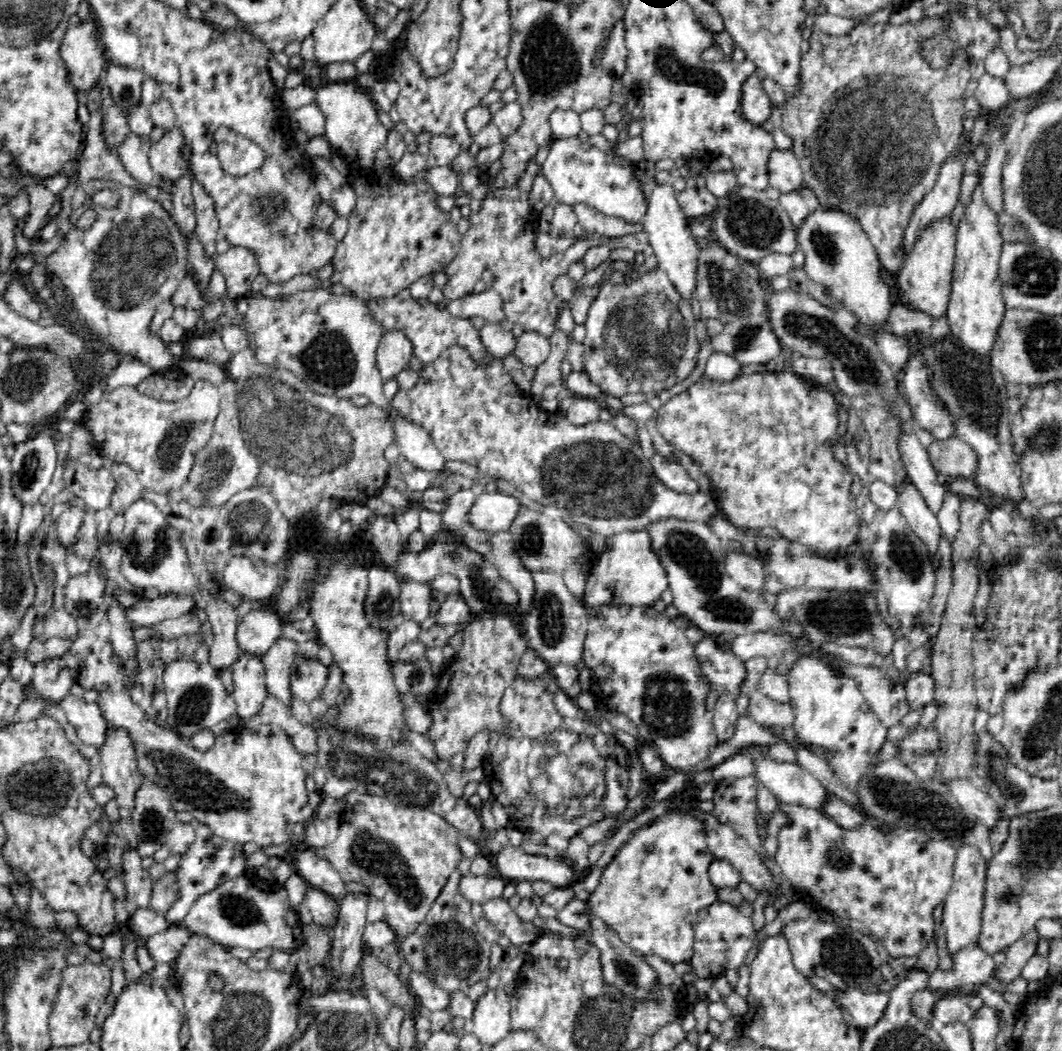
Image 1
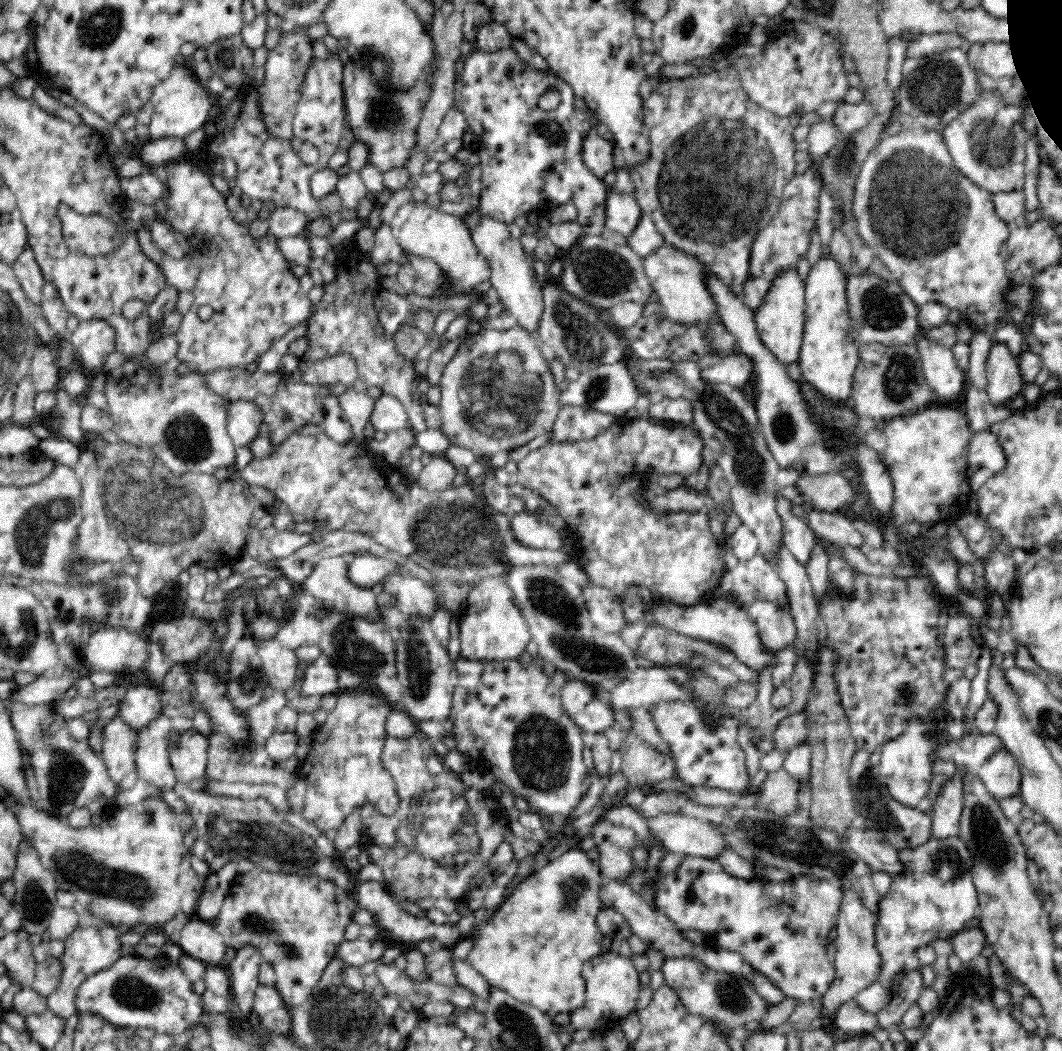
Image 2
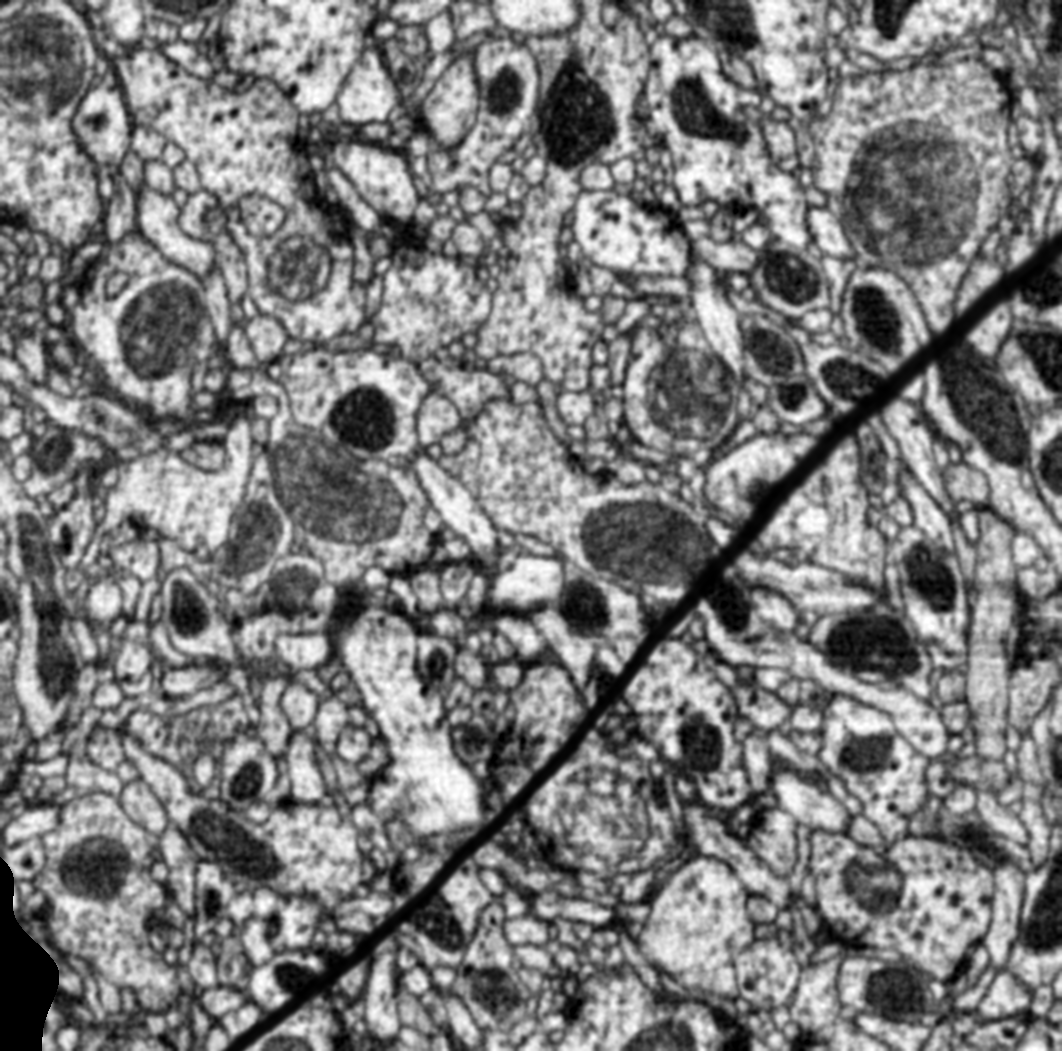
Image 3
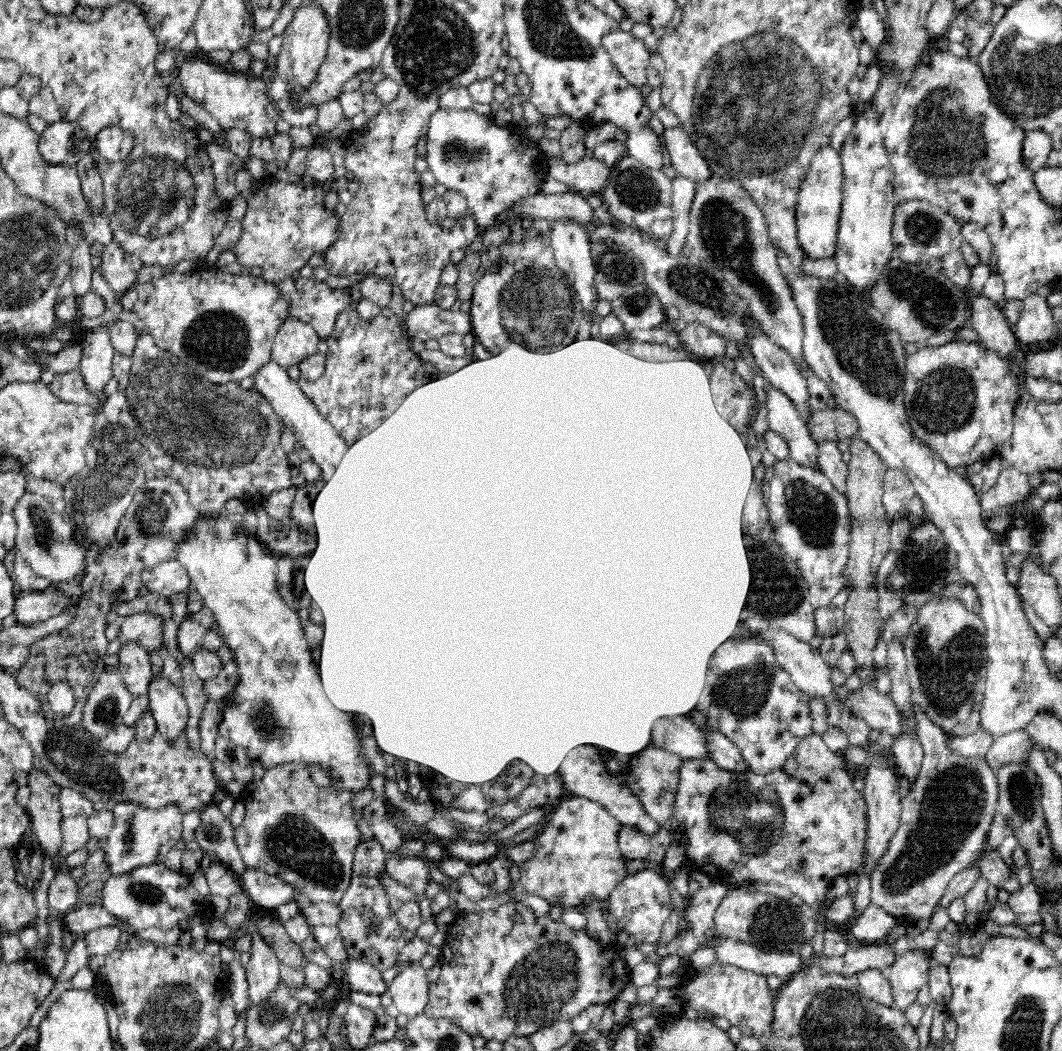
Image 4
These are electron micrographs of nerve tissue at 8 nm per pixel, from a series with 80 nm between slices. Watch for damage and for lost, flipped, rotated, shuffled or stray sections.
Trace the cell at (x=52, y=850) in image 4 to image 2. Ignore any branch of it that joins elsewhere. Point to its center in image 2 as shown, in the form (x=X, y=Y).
(x=0, y=834)

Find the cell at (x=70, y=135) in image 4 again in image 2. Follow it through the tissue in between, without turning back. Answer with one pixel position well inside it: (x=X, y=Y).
(x=8, y=240)

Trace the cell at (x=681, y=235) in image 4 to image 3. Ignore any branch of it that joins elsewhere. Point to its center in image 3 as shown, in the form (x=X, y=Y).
(x=838, y=273)

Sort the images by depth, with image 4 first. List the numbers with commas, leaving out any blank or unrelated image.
4, 3, 1, 2

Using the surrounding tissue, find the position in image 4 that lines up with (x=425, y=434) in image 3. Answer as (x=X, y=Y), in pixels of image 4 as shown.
(x=279, y=357)

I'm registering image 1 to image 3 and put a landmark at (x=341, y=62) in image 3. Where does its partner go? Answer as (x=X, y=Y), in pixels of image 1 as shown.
(x=320, y=0)

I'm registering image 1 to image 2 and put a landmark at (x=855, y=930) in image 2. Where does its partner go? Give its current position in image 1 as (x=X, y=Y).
(x=968, y=896)

